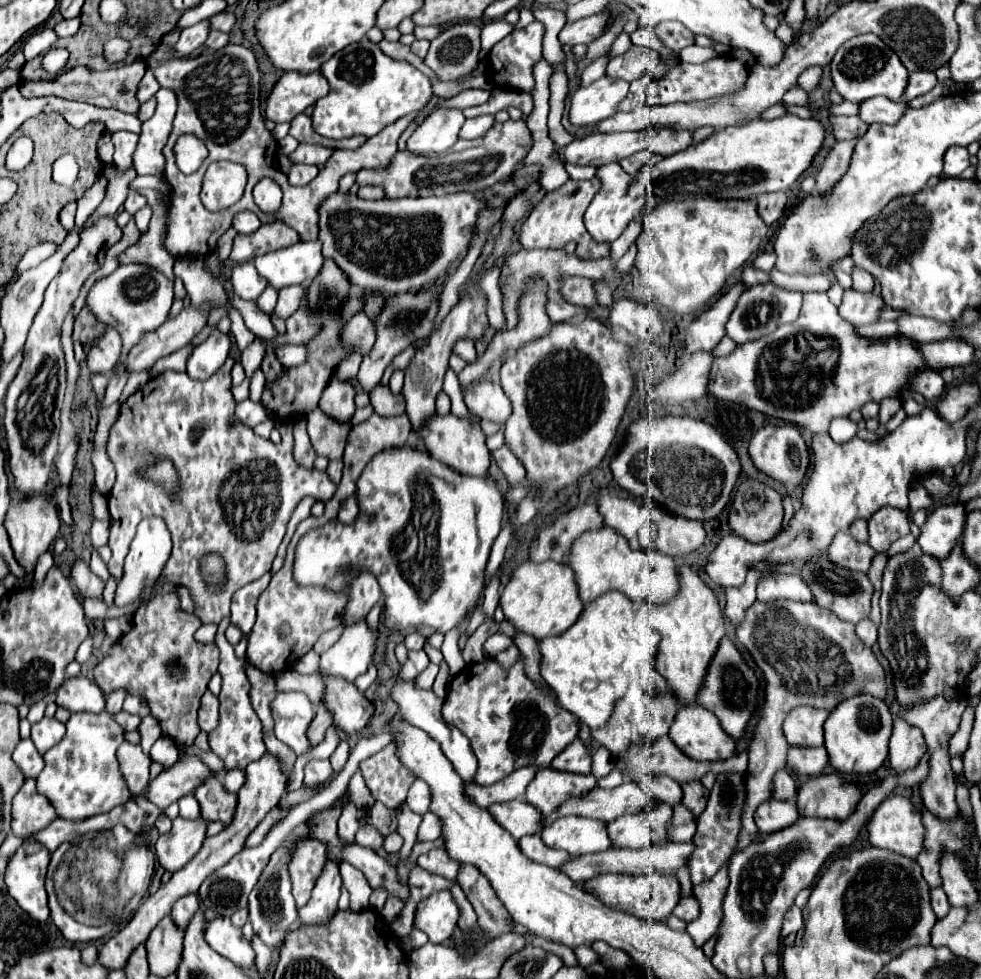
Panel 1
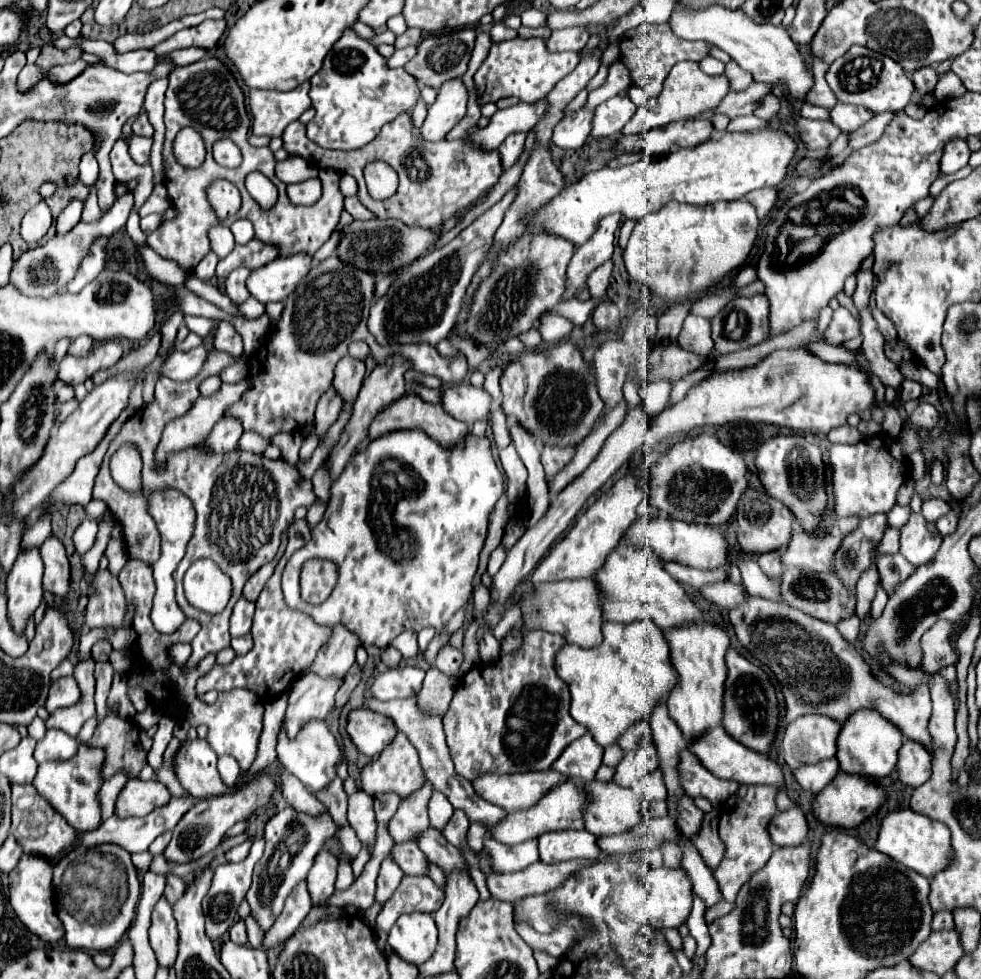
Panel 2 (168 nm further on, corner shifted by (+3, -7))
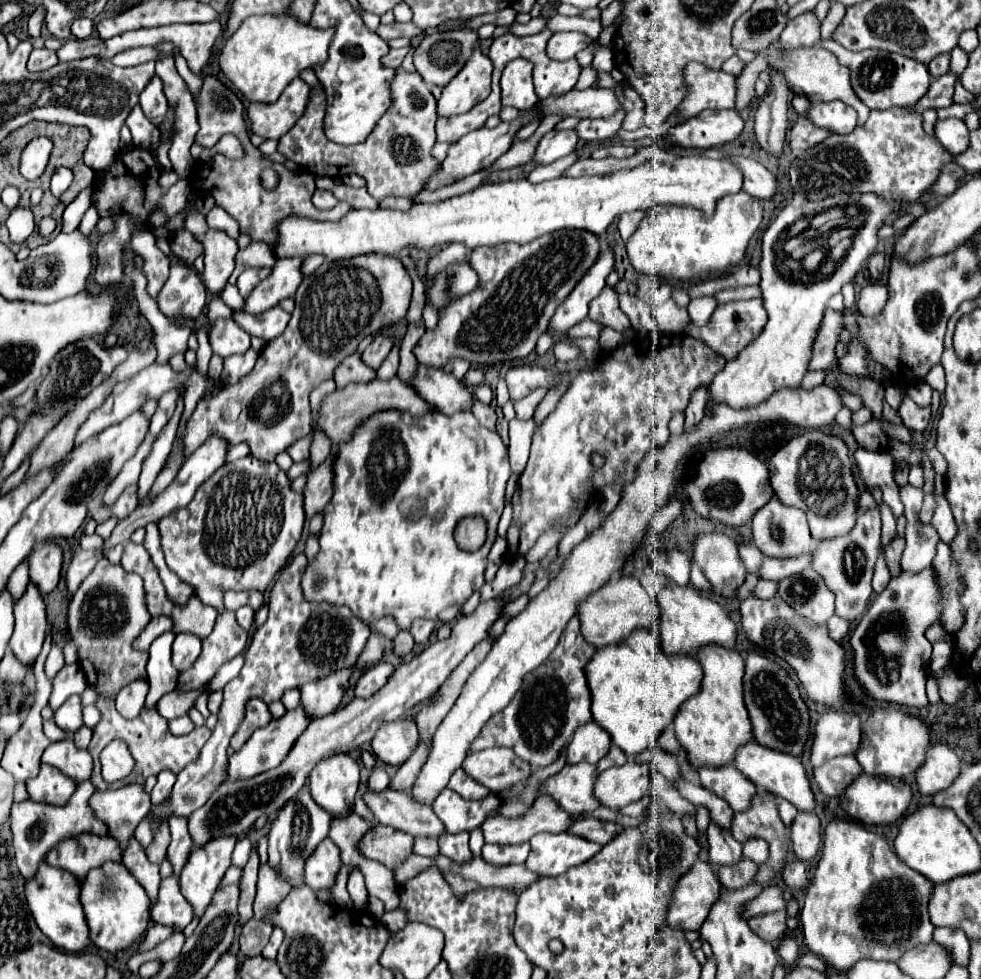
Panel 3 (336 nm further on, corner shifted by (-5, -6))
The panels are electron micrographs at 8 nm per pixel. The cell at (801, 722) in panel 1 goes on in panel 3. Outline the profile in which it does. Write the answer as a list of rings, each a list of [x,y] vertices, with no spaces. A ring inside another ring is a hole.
[[[829,711],[819,717],[815,727],[815,739],[811,747],[811,765],[819,767],[821,763],[839,757],[839,755],[855,755],[861,743],[861,717],[847,711]]]

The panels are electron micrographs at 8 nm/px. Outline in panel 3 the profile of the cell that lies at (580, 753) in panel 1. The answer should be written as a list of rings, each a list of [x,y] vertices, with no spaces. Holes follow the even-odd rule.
[[[589,721],[575,731],[567,749],[567,763],[587,761],[595,765],[601,757],[607,755],[609,747],[611,747],[609,733],[601,729],[595,721]]]

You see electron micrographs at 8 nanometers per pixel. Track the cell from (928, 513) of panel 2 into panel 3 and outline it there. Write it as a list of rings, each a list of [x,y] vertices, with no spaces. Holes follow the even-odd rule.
[[[927,495],[923,499],[923,507],[919,511],[919,521],[925,525],[931,521],[931,515],[933,515],[933,509],[935,509],[935,501],[933,501],[933,495]]]

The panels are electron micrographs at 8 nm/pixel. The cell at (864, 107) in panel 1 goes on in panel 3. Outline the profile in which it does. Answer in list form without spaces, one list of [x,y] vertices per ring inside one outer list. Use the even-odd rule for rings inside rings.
[[[829,101],[829,103],[811,103],[805,117],[823,129],[829,129],[837,135],[847,135],[855,129],[857,115],[853,107],[845,105],[843,101]]]

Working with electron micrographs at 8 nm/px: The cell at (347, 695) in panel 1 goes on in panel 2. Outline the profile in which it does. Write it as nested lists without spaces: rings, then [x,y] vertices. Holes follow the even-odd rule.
[[[359,708],[349,714],[347,732],[353,744],[359,748],[359,752],[373,758],[377,756],[377,752],[381,752],[381,748],[385,748],[385,744],[393,742],[397,728],[393,720],[369,708]]]

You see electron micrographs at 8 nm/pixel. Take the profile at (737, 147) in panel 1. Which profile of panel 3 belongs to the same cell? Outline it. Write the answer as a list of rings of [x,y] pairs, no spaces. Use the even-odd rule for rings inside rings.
[[[689,155],[673,165],[645,163],[635,169],[615,171],[591,177],[559,177],[553,181],[531,183],[527,179],[485,183],[473,191],[437,203],[413,203],[409,211],[393,209],[351,209],[339,221],[313,221],[309,217],[289,215],[277,225],[277,243],[273,253],[277,259],[323,255],[327,259],[347,259],[357,255],[397,255],[401,249],[431,251],[449,243],[463,243],[469,249],[495,247],[499,243],[525,245],[545,233],[559,229],[587,229],[603,235],[609,223],[621,213],[649,211],[657,203],[691,205],[705,215],[713,213],[713,203],[721,195],[737,193],[743,175],[727,159],[705,159]]]

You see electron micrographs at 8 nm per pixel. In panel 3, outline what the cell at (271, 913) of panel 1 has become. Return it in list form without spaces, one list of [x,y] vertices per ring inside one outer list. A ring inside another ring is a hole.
[[[307,789],[299,791],[289,803],[285,803],[273,821],[269,831],[269,863],[273,863],[281,875],[289,875],[289,879],[293,879],[293,887],[301,885],[301,863],[305,863],[305,859],[313,853],[313,847],[327,837],[331,821],[333,817],[325,815],[325,811],[313,803]]]

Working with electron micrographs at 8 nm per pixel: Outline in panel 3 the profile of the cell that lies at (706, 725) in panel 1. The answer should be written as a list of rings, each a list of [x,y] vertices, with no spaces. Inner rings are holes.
[[[753,741],[753,743],[747,743],[745,747],[741,747],[741,751],[737,753],[737,759],[735,759],[735,767],[741,773],[745,773],[747,779],[757,783],[757,787],[761,787],[761,791],[767,791],[771,795],[787,799],[799,811],[809,811],[809,813],[815,811],[815,807],[817,807],[815,795],[811,791],[811,783],[807,779],[807,771],[805,771],[805,767],[803,767],[799,757],[785,755],[781,751],[773,751],[773,749],[763,747],[763,745]]]

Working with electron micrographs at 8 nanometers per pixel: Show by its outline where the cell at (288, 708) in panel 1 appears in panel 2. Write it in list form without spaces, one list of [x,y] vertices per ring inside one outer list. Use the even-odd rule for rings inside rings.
[[[309,720],[295,738],[289,738],[287,732],[283,730],[283,732],[279,732],[277,740],[279,740],[279,744],[277,744],[279,762],[291,774],[295,774],[311,792],[325,788],[335,778],[335,764],[341,758],[341,750],[335,742],[335,736],[329,732],[329,728],[323,720]]]

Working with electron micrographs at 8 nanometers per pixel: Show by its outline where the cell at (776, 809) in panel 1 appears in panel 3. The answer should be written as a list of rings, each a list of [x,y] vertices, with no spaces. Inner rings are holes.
[[[799,813],[791,825],[791,847],[797,859],[811,861],[821,847],[821,823],[815,813]]]

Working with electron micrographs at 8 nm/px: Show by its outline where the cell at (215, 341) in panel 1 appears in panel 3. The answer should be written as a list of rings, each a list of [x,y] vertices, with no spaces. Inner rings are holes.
[[[149,365],[149,367],[141,369],[139,373],[127,377],[125,381],[121,381],[121,383],[117,383],[117,385],[113,387],[111,395],[107,397],[107,401],[105,401],[101,407],[97,407],[95,411],[89,413],[89,417],[85,419],[85,423],[77,429],[73,445],[77,447],[77,445],[81,445],[85,439],[89,439],[89,435],[93,435],[93,433],[97,433],[97,431],[103,431],[103,429],[109,427],[109,425],[119,423],[121,419],[125,419],[125,417],[129,417],[133,411],[137,411],[147,399],[153,399],[153,397],[163,395],[165,391],[169,391],[169,389],[177,387],[179,383],[183,383],[185,379],[187,379],[187,371],[185,371],[185,373],[173,373],[173,369],[171,369],[169,365],[165,365],[165,367]]]

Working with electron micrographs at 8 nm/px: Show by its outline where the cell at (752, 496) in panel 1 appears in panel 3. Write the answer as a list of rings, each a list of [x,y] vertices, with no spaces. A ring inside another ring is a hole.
[[[773,497],[753,517],[753,541],[763,555],[787,559],[787,557],[799,557],[799,555],[809,553],[813,539],[811,539],[811,533],[809,533],[805,513],[801,509],[795,509],[795,507],[785,507],[783,503],[779,503],[777,497]]]

